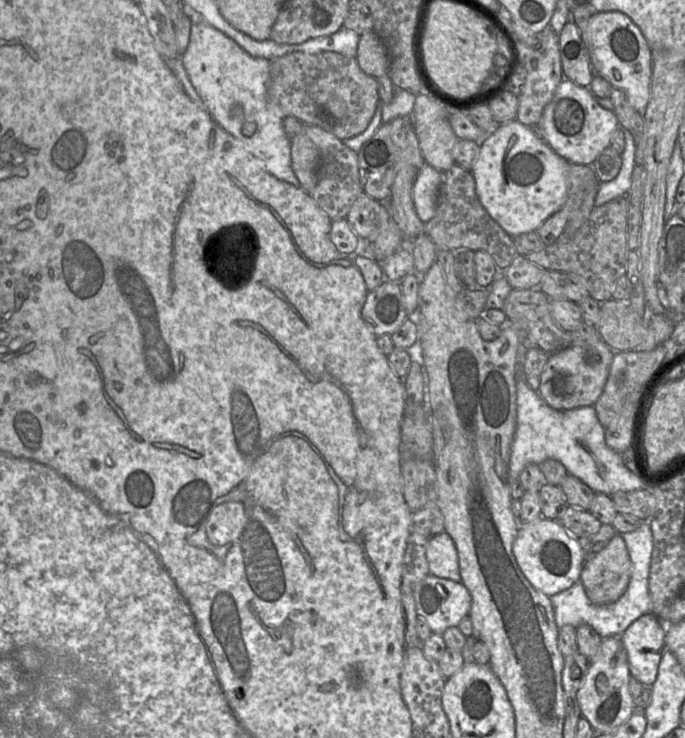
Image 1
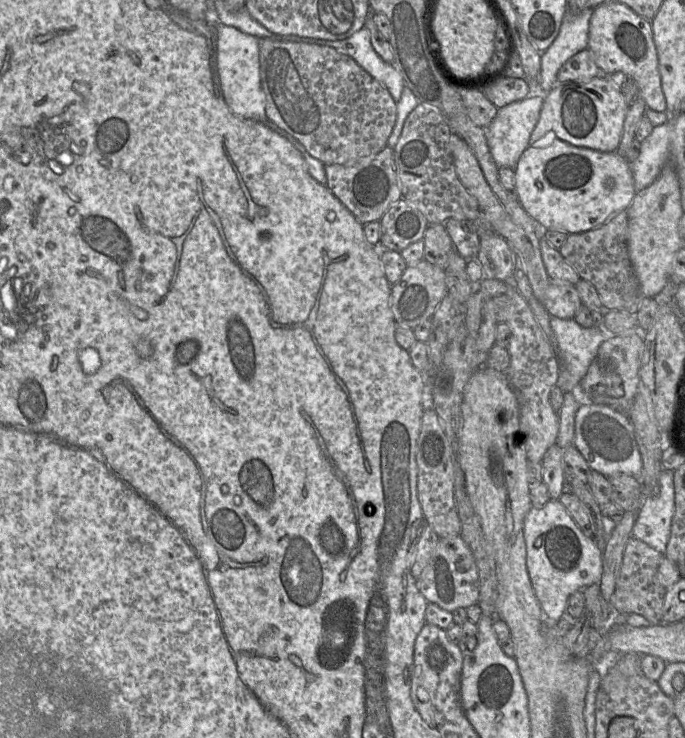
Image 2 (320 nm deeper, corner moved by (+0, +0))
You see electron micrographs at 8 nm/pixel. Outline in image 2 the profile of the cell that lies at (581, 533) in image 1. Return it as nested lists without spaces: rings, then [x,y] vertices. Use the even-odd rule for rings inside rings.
[[[631,536],[624,549],[623,559],[615,582],[611,606],[622,615],[639,614],[651,624],[660,624],[667,588],[658,582],[658,567],[664,554]]]

